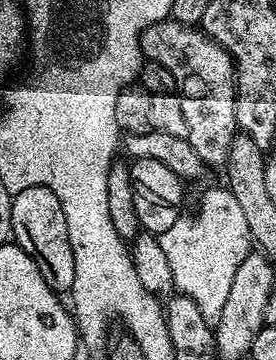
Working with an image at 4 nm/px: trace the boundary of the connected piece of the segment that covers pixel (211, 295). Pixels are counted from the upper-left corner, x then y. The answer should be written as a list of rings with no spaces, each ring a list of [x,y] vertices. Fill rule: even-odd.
[[[226,186],[210,189],[201,198],[193,220],[176,220],[171,230],[159,233],[158,239],[162,250],[166,250],[166,262],[170,262],[175,291],[189,296],[202,315],[220,317],[234,274],[254,248],[250,226],[246,226],[234,194]]]

